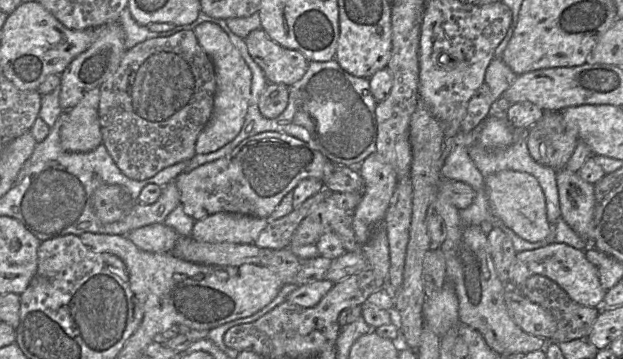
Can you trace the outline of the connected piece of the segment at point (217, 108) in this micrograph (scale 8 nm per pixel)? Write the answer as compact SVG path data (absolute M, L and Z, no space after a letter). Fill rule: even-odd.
M205 22L198 25L194 33L202 49L211 58L216 73L216 93L212 114L195 145L196 154L207 154L231 142L241 131L251 96L252 73L221 27Z

